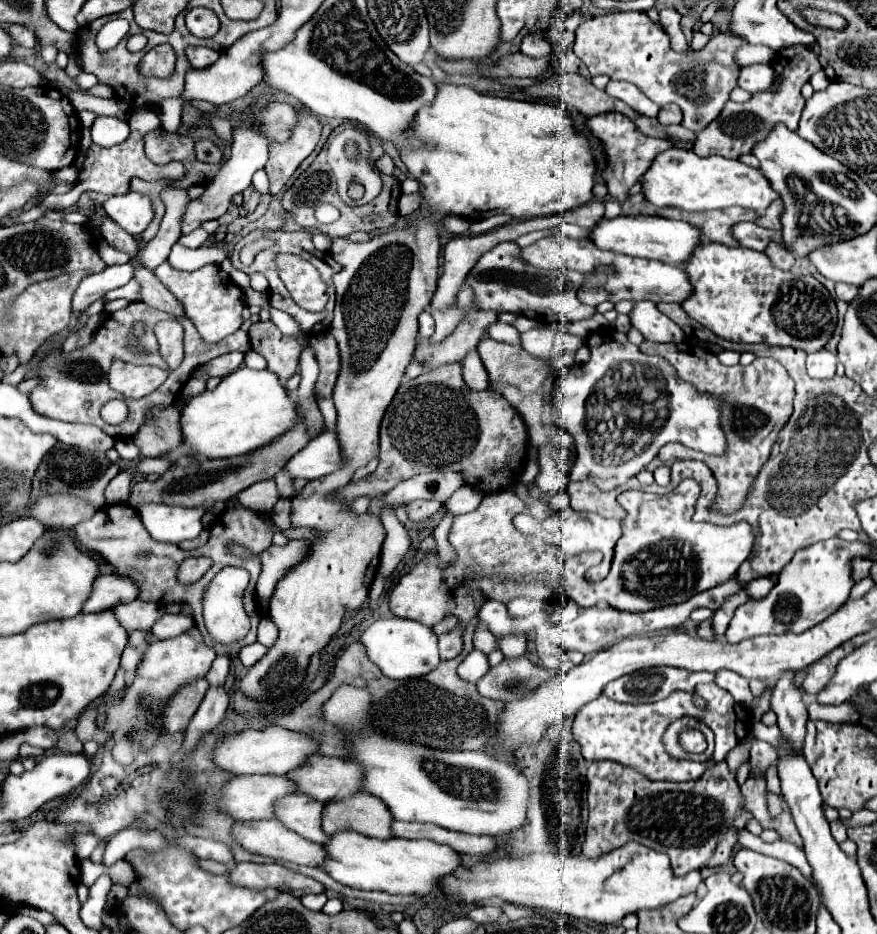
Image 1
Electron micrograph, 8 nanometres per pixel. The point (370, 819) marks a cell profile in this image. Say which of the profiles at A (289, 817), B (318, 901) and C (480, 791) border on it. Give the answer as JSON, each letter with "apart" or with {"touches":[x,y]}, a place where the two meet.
{"A":{"touches":[321,822]},"B":"apart","C":{"touches":[383,802]}}

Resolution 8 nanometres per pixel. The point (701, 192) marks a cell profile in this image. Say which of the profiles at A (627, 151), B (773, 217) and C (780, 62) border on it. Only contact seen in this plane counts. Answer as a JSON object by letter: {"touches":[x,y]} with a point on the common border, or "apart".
{"A":{"touches":[654,160]},"B":{"touches":[768,206]},"C":{"touches":[714,155]}}

